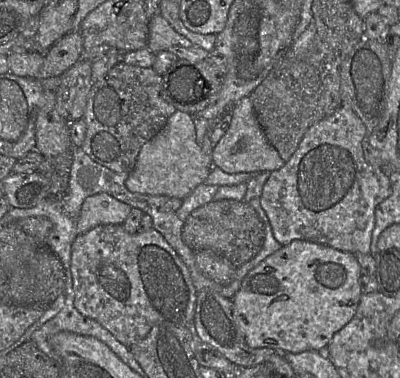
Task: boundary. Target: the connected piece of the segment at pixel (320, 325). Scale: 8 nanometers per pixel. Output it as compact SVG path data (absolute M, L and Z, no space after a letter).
M294 240L244 277L232 299L233 317L251 348L272 348L278 353L325 351L333 335L356 313L362 274L354 254Z

